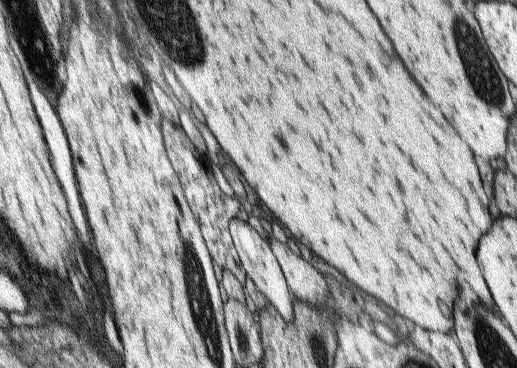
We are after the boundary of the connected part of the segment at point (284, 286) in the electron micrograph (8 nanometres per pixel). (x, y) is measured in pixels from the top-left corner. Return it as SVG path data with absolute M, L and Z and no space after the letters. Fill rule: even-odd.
M234 220L232 222L231 232L236 238L235 243L240 250L241 258L248 274L254 278L254 282L258 284L258 288L264 292L265 296L270 298L270 302L280 312L282 316L288 320L288 322L294 322L294 299L295 294L290 288L286 273L284 272L283 266L272 248L271 242L268 242L252 224L248 224L245 220Z

